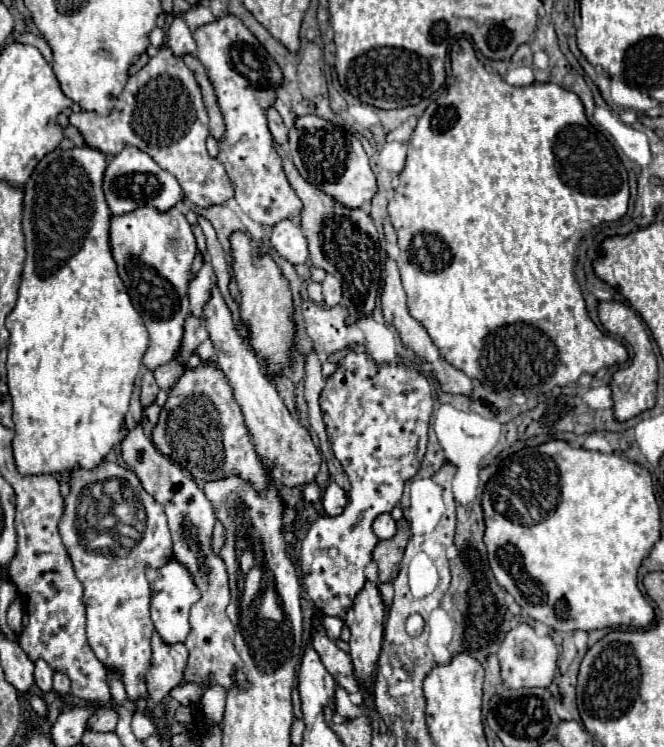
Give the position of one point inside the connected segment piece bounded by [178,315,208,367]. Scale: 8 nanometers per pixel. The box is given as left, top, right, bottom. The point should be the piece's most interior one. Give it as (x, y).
(196, 332)

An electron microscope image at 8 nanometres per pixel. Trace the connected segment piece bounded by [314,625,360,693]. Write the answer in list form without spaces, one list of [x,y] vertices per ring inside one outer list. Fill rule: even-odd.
[[[322,625],[316,627],[316,635],[314,635],[314,647],[316,651],[320,651],[322,663],[324,667],[332,673],[332,677],[336,679],[338,685],[342,685],[348,693],[358,693],[360,691],[360,683],[354,677],[354,665],[348,653],[340,651],[324,633]]]

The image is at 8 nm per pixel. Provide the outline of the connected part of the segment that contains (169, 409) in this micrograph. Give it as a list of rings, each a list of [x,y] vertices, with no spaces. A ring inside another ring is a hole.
[[[198,365],[196,371],[186,369],[182,373],[152,431],[152,441],[164,455],[200,481],[220,479],[236,471],[236,475],[248,475],[252,483],[260,483],[260,461],[232,387],[228,387],[228,379],[224,379],[220,369]]]

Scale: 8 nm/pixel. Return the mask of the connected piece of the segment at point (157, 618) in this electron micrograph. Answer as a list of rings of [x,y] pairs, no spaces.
[[[170,559],[166,565],[154,569],[154,567],[146,567],[146,577],[150,581],[150,589],[152,589],[152,601],[150,601],[150,613],[152,613],[152,621],[156,627],[156,633],[162,637],[164,643],[174,645],[174,643],[184,643],[188,633],[190,633],[190,607],[200,599],[200,591],[192,581],[192,575],[188,571],[186,565],[182,565],[176,559]]]

